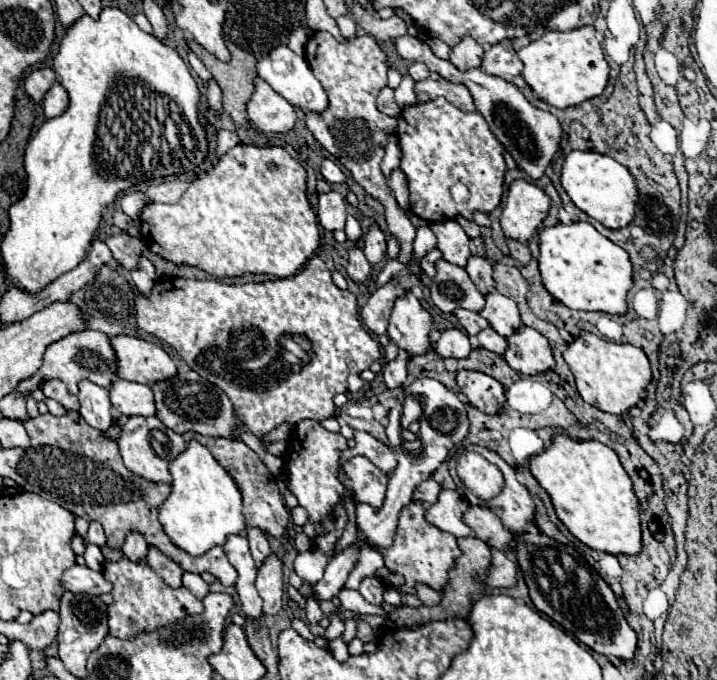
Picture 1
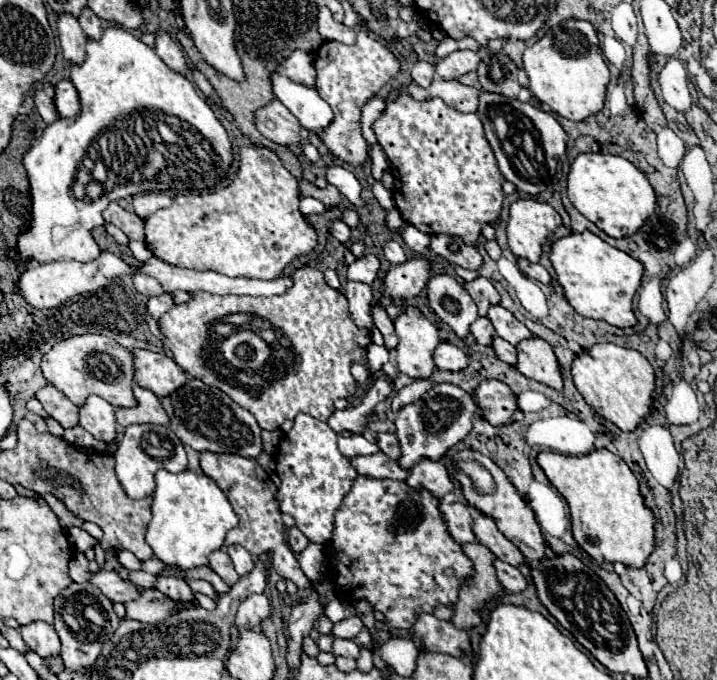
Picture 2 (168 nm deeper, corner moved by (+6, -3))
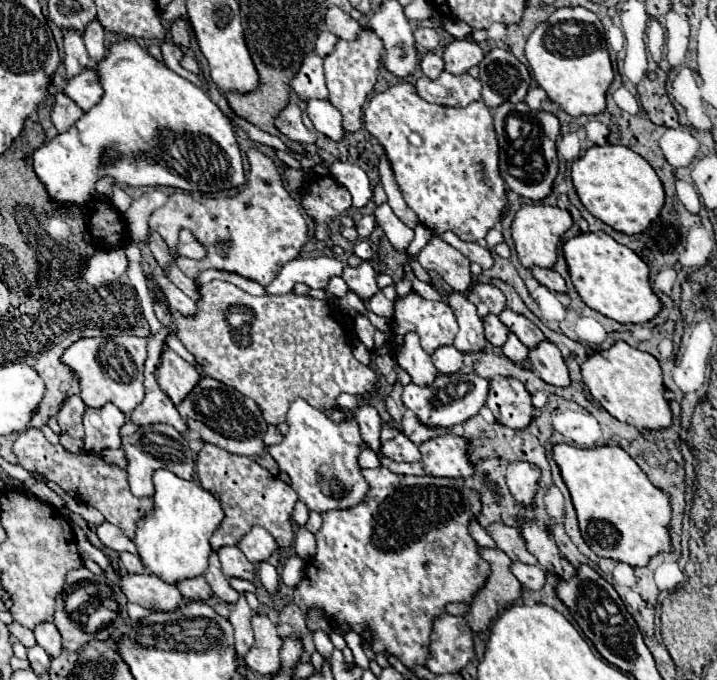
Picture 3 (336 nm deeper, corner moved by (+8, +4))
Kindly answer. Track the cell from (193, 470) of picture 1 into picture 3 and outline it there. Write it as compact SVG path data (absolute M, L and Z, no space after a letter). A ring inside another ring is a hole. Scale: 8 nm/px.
M166 468L154 472L154 486L154 508L138 520L134 538L144 566L148 566L152 574L168 584L204 574L208 568L208 556L212 552L210 538L224 520L220 500L194 480L182 480Z

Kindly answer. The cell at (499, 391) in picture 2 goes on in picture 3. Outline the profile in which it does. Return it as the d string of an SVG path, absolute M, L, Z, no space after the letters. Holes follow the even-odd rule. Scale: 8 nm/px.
M502 376L490 380L486 408L490 408L494 418L508 428L526 428L532 420L534 410L524 384L514 378Z

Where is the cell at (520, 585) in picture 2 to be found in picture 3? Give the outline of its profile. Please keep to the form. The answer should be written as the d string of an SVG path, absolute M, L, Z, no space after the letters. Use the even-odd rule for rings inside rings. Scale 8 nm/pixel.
M512 562L510 572L526 590L540 590L544 586L544 570L540 566L528 566L522 562Z

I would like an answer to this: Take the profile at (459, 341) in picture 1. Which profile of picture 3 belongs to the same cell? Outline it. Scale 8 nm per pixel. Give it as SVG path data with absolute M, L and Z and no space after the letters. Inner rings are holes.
M442 346L432 354L432 362L442 374L454 374L462 368L462 352L454 346Z

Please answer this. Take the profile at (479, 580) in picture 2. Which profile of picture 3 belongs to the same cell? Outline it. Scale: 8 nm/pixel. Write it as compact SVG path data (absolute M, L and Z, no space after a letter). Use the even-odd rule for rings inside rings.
M478 548L480 556L490 564L490 576L486 584L474 594L464 620L474 632L488 630L490 622L496 618L500 608L516 602L520 598L522 584L510 572L512 560L498 548Z

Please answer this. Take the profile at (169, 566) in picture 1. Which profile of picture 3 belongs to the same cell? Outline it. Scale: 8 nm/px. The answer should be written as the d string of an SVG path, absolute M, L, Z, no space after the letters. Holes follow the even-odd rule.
M196 576L190 580L182 580L182 584L176 584L178 590L186 600L208 600L212 596L210 586L206 584L204 576Z

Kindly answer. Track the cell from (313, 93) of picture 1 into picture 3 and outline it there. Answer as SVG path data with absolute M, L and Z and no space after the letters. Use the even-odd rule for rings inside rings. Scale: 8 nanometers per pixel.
M316 98L306 100L306 112L318 132L322 132L332 140L342 140L344 136L342 116L328 100L316 100Z

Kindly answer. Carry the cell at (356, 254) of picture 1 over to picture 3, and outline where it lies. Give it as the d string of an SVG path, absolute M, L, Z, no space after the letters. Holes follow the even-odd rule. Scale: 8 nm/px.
M354 314L354 316L352 316L352 322L354 322L354 332L356 332L356 336L366 344L368 350L374 350L374 332L376 332L376 328L374 328L372 322L368 320L368 316Z

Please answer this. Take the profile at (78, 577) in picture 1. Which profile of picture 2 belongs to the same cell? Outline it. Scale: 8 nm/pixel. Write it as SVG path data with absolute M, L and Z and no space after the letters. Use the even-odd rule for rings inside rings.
M98 571L90 577L90 581L96 583L96 587L100 587L100 591L104 591L104 595L108 595L114 603L126 603L142 595L138 585L124 581L116 571Z

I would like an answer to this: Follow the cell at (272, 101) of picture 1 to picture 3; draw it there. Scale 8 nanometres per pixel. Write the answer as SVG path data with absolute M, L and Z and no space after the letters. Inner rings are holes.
M296 102L286 104L286 108L274 118L274 124L284 136L288 136L294 142L300 142L300 144L314 144L316 142L316 134L310 132L302 124L302 112Z

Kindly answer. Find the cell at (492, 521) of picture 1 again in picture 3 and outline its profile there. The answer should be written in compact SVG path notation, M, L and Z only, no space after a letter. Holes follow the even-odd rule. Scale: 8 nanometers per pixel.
M494 522L486 526L486 532L496 542L496 546L510 556L510 560L524 562L524 564L538 564L536 558L526 550L524 538L520 536L518 528L506 526L502 522Z

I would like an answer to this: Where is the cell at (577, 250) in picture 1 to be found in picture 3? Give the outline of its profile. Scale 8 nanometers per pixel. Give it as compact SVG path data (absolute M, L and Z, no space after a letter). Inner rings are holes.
M582 232L562 246L568 272L582 302L620 324L644 324L660 310L660 300L650 288L648 266L630 248L618 244L606 232Z

